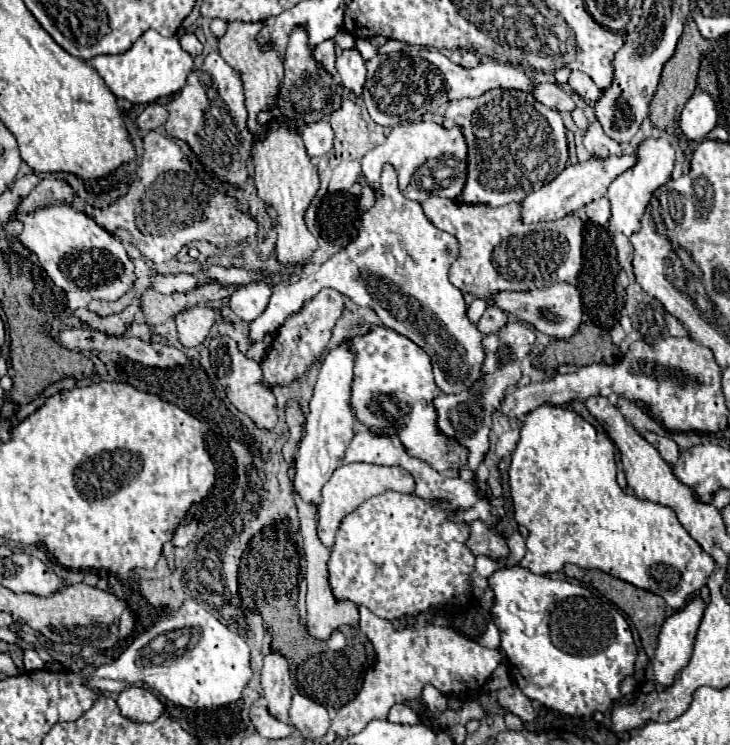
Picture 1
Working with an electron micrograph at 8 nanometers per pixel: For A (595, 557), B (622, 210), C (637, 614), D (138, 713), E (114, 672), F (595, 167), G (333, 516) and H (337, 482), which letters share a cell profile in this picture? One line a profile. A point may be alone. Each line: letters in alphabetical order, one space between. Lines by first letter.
A
B
C
D
E
F
G H

